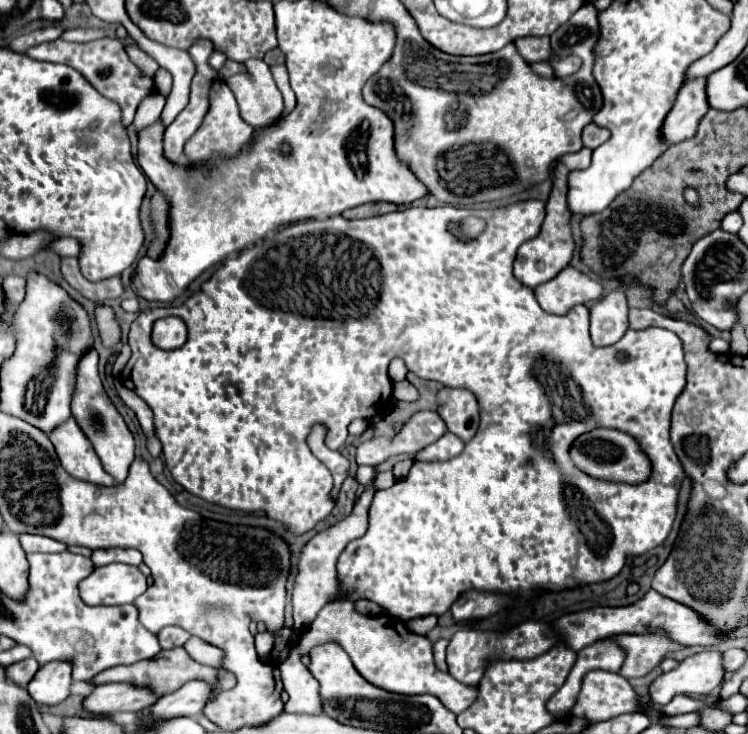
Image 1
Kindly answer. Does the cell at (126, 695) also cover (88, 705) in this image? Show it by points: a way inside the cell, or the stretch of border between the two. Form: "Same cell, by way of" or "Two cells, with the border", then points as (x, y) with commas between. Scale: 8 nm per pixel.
Same cell, by way of (107, 704)

